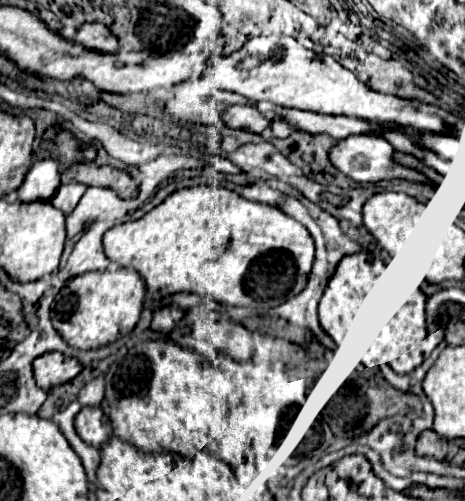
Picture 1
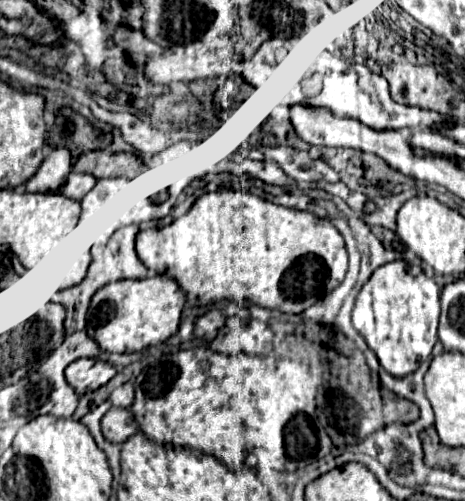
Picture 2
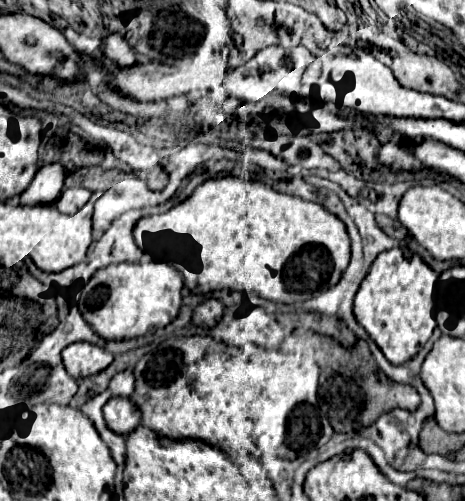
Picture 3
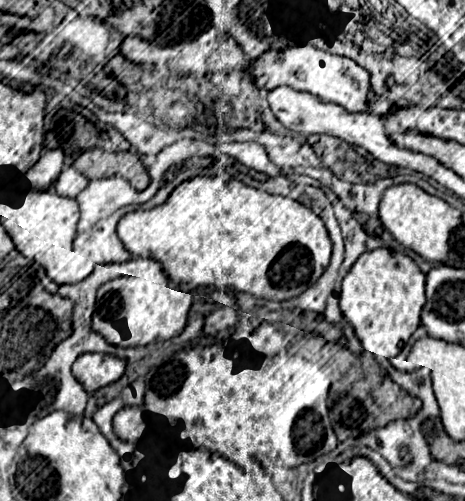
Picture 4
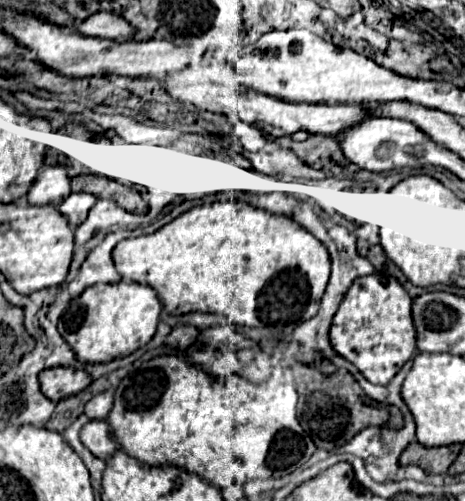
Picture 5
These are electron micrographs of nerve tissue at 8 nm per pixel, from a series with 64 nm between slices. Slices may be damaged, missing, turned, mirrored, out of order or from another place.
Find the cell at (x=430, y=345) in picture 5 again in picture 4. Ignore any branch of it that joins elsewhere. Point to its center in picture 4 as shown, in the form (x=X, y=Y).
(x=461, y=304)

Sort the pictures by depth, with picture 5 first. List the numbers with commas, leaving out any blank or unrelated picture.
5, 1, 3, 2, 4

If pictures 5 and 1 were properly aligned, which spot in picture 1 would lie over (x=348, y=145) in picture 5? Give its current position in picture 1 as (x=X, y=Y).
(x=323, y=150)

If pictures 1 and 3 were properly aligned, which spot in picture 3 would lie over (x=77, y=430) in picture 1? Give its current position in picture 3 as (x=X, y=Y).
(x=103, y=421)

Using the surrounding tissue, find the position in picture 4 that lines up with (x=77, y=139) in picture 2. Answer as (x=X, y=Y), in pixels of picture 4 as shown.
(x=71, y=141)

